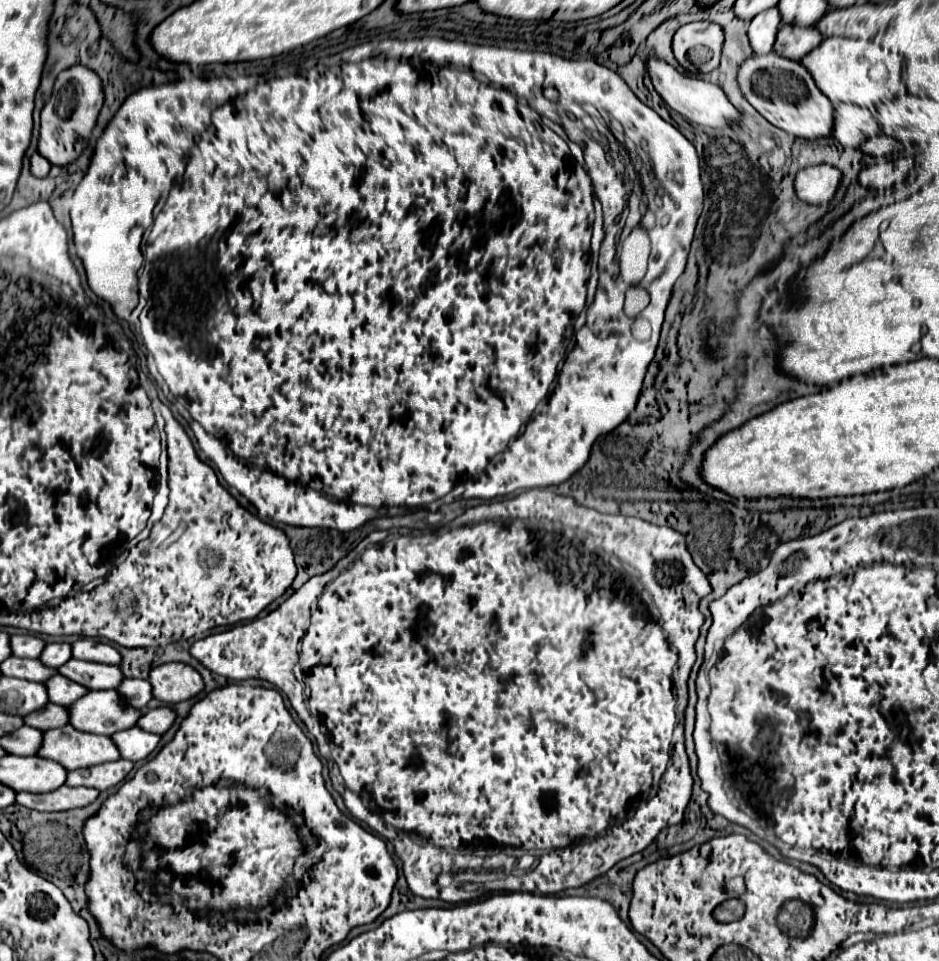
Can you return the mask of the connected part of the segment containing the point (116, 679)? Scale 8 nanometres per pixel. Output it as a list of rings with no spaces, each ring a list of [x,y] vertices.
[[[71,659],[65,665],[61,665],[59,673],[87,689],[117,689],[125,679],[119,665],[89,663],[79,659]]]

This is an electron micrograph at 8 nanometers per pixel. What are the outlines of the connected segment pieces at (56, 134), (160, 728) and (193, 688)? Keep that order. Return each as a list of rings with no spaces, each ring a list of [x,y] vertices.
[[[71,65],[59,73],[53,93],[41,111],[41,135],[39,135],[39,153],[47,157],[53,165],[67,165],[79,157],[87,147],[91,131],[95,127],[97,115],[105,103],[105,91],[101,77],[85,67]]]
[[[159,707],[159,709],[147,711],[147,713],[139,719],[139,727],[145,729],[145,731],[163,735],[163,733],[175,723],[175,719],[177,719],[175,709],[171,709],[171,707]]]
[[[179,661],[155,667],[149,675],[149,683],[153,685],[153,697],[171,705],[199,695],[205,687],[201,673]]]

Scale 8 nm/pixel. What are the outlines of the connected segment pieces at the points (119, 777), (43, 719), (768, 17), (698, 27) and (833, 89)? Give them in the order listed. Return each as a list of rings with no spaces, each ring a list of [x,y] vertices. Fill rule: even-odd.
[[[119,759],[119,761],[113,761],[113,763],[101,763],[101,765],[87,767],[87,769],[75,769],[67,775],[65,783],[71,785],[71,787],[85,785],[85,787],[105,791],[105,789],[111,789],[117,783],[121,783],[131,769],[133,769],[131,761]]]
[[[47,703],[43,709],[27,715],[27,725],[39,727],[43,731],[63,727],[67,723],[69,723],[69,709],[63,705],[55,705],[55,703]]]
[[[767,9],[767,13],[759,13],[749,23],[749,41],[755,55],[769,55],[775,45],[775,37],[781,27],[779,9]]]
[[[695,21],[695,23],[687,23],[683,25],[675,37],[673,37],[673,53],[677,57],[677,61],[689,71],[691,69],[691,61],[687,57],[687,51],[695,45],[705,45],[713,51],[711,61],[707,61],[703,67],[695,67],[695,73],[709,73],[713,69],[719,67],[721,61],[721,49],[723,49],[723,29],[717,23],[711,21]]]
[[[831,37],[825,39],[815,53],[809,53],[801,63],[811,69],[811,75],[815,81],[819,81],[819,87],[823,87],[823,93],[831,97],[833,101],[843,101],[843,103],[857,103],[863,107],[873,107],[875,103],[875,91],[873,91],[873,81],[869,79],[871,65],[875,63],[873,57],[881,57],[879,53],[881,47],[871,45],[861,39],[845,39],[845,37]]]

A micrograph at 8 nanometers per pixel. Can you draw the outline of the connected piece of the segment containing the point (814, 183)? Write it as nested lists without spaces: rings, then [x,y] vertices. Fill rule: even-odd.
[[[813,165],[797,173],[795,191],[801,201],[811,205],[829,203],[841,183],[841,171],[833,165]]]

